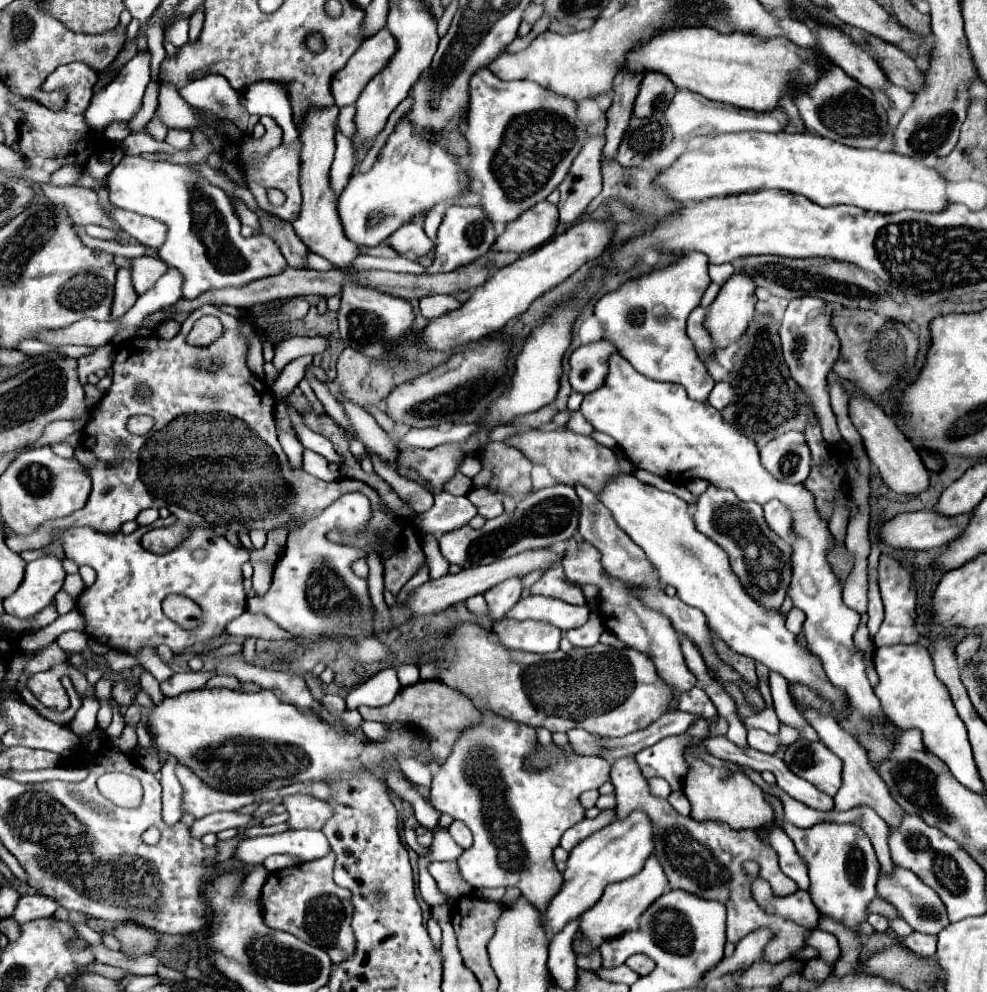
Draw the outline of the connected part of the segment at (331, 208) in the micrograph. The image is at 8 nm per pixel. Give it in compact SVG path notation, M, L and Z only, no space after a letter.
M328 106L328 110L312 110L308 118L304 118L304 130L300 132L302 142L302 154L300 154L300 190L302 190L302 210L298 218L292 222L298 238L308 246L310 252L320 254L326 258L334 268L344 270L344 274L356 274L352 268L354 258L358 258L362 252L356 244L352 244L342 230L338 212L336 212L336 196L330 188L328 170L332 166L334 158L334 124L338 118L338 108Z

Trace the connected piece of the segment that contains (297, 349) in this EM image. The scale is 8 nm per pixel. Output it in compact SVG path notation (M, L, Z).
M314 336L314 338L290 338L282 344L275 345L272 364L280 374L284 366L304 354L320 354L330 346L330 336Z

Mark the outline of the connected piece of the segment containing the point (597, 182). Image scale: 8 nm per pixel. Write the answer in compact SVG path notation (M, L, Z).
M590 138L582 152L576 156L570 166L568 176L558 186L560 190L560 226L570 228L576 224L586 206L600 194L602 190L602 174L600 174L600 154L602 154L604 138Z

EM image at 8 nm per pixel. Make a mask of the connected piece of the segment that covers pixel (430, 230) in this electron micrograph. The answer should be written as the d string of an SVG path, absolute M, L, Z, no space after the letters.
M436 206L436 210L428 212L426 214L426 220L424 220L424 232L430 240L436 240L436 230L442 222L442 216L444 216L444 206Z

